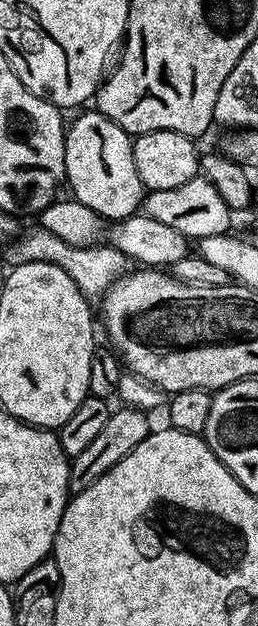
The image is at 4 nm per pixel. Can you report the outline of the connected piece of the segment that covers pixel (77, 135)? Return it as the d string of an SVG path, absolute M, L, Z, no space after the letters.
M90 111L90 113L78 112L72 122L68 122L65 131L65 181L73 188L72 196L81 204L85 204L99 216L110 221L121 221L138 212L143 201L143 186L140 181L132 176L121 177L121 140L127 137L123 127L119 127L111 119L103 114Z

